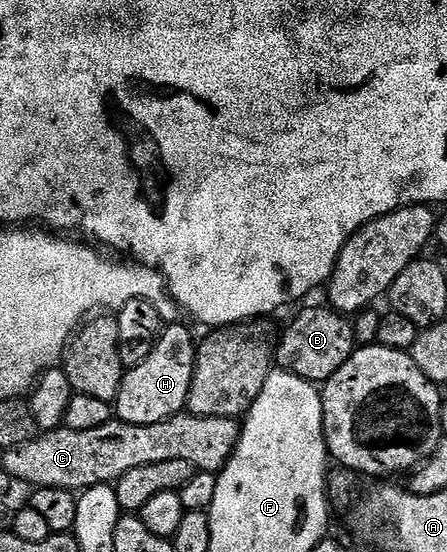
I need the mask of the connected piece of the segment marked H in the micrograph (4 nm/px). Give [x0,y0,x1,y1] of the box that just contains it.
[112,325,198,424]

